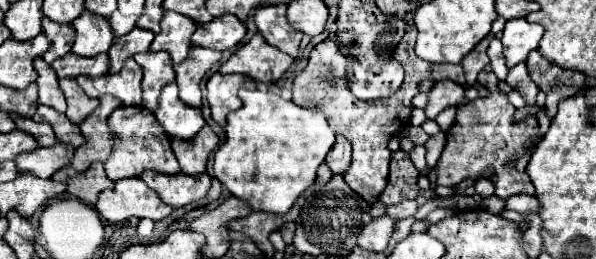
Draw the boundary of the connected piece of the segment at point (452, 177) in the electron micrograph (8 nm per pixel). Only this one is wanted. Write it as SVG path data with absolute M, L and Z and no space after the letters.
M480 71L478 83L488 91L486 97L478 97L476 101L470 101L466 105L458 107L456 123L446 131L446 145L442 151L442 157L436 165L438 169L438 185L456 185L466 177L478 177L486 169L492 169L494 175L490 181L494 183L496 191L494 195L498 199L508 199L518 193L534 195L534 187L526 175L526 171L516 169L516 159L522 155L530 155L536 147L536 143L542 139L538 135L538 121L534 115L524 117L522 121L514 121L516 107L510 105L508 95L498 89L498 79L492 71Z

